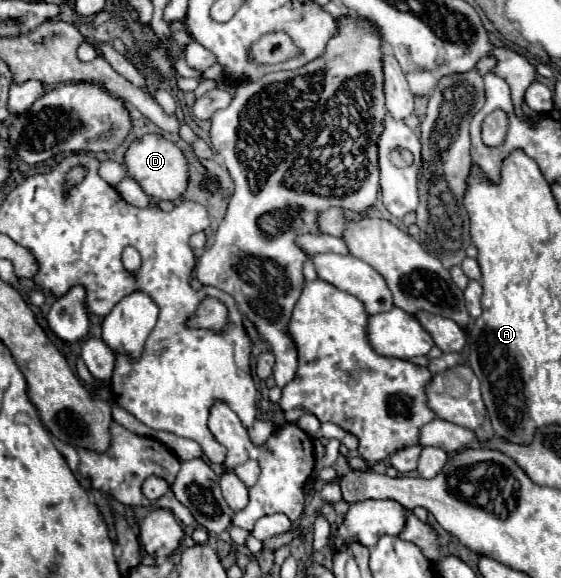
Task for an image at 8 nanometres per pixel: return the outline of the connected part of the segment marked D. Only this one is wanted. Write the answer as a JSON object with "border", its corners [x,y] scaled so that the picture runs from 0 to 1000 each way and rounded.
{"border":[[[257,232],[232,246],[221,263],[225,301],[250,318],[250,325],[275,346],[314,346],[335,322],[335,287],[328,266],[285,232]]]}

